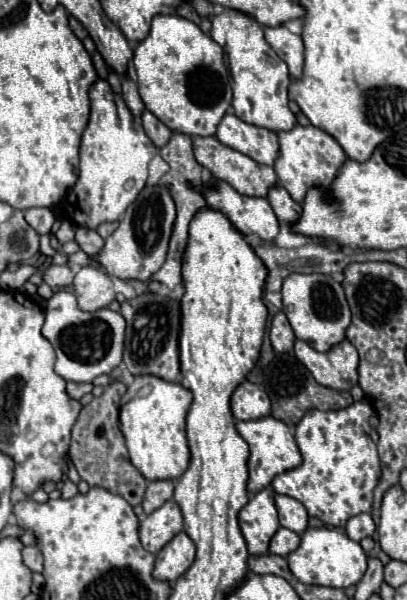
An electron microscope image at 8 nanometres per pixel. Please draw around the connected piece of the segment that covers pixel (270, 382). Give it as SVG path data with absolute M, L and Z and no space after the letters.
M291 351L275 355L275 359L271 361L271 367L267 365L263 373L263 389L271 399L271 415L285 421L285 425L289 425L291 429L309 409L329 411L329 409L343 409L345 405L353 403L353 397L349 395L349 391L335 391L313 381L311 373L297 361L297 357Z

